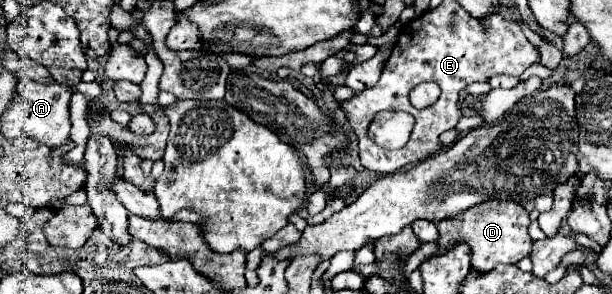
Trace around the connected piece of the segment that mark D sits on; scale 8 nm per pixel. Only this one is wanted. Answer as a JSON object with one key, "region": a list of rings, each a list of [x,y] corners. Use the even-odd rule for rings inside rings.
{"region":[[[485,201],[477,207],[465,209],[461,215],[453,219],[443,219],[437,223],[439,239],[437,239],[437,255],[453,249],[457,243],[467,243],[471,247],[471,267],[477,273],[489,273],[499,263],[519,263],[531,251],[531,237],[527,233],[529,213],[517,205],[515,201]]]}

